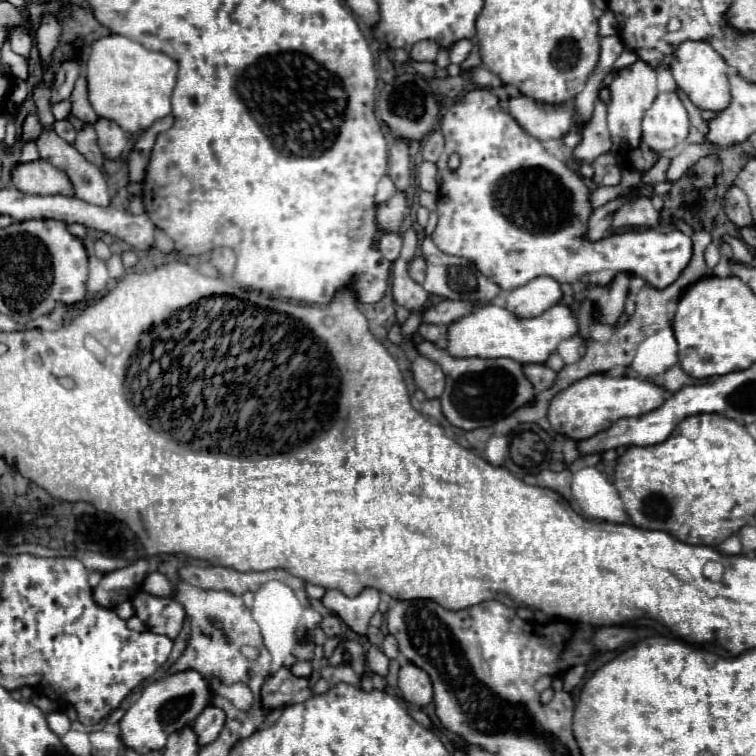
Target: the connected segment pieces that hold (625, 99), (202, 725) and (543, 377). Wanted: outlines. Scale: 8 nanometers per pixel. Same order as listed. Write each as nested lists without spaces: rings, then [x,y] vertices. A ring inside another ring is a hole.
[[[637,61],[635,65],[621,69],[609,87],[611,87],[611,103],[607,107],[607,121],[613,143],[637,149],[641,143],[641,119],[657,97],[657,71],[651,65],[643,65],[643,61]]]
[[[207,705],[193,723],[193,729],[199,737],[199,745],[207,745],[207,743],[215,741],[215,737],[221,733],[223,725],[225,725],[225,711],[215,705]]]
[[[525,365],[523,371],[525,371],[527,379],[533,383],[537,393],[549,389],[555,383],[555,377],[557,377],[557,373],[553,369],[549,369],[547,365]]]

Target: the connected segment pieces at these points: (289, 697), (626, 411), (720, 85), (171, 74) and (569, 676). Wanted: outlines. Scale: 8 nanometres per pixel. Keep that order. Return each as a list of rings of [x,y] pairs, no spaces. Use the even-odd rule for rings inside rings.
[[[287,667],[271,673],[261,687],[263,709],[281,709],[293,701],[293,695],[309,685],[307,679],[297,679]]]
[[[593,373],[571,387],[557,393],[549,405],[549,423],[555,433],[561,433],[569,439],[581,441],[589,439],[603,429],[609,429],[621,417],[635,417],[657,409],[665,401],[665,391],[645,379],[637,377],[611,377],[605,373]]]
[[[683,41],[679,49],[669,59],[671,73],[679,85],[679,89],[699,107],[699,109],[711,109],[711,111],[723,111],[729,101],[729,79],[727,79],[727,63],[723,57],[705,41]]]
[[[107,35],[91,43],[85,77],[89,87],[89,103],[93,105],[95,113],[115,121],[127,133],[145,131],[157,119],[171,113],[171,93],[177,81],[177,63],[169,55],[149,51],[123,35]]]
[[[575,665],[575,667],[571,667],[567,673],[565,673],[565,681],[563,681],[563,689],[567,691],[567,693],[571,693],[579,683],[581,683],[581,679],[583,679],[583,675],[585,675],[585,665]]]

